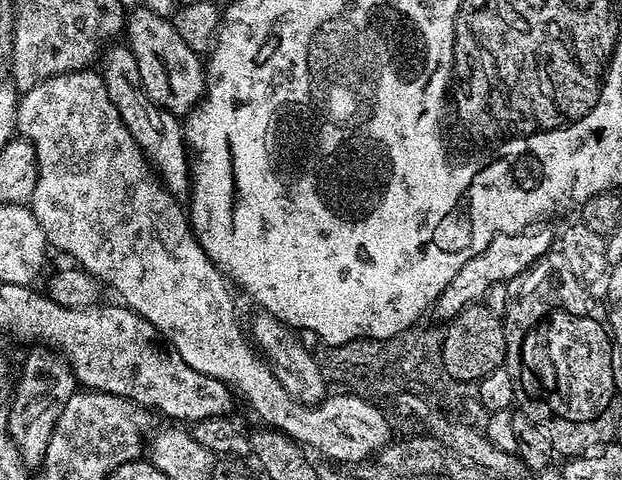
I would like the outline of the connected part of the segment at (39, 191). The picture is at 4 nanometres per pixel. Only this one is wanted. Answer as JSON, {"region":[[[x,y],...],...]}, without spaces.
{"region":[[[85,70],[82,72],[58,74],[52,78],[46,78],[42,82],[38,82],[38,86],[34,86],[29,92],[23,93],[16,105],[16,132],[23,139],[32,143],[36,151],[38,182],[34,186],[34,194],[30,201],[30,207],[34,218],[38,218],[38,226],[42,226],[45,241],[51,247],[53,244],[58,251],[65,252],[68,256],[73,256],[76,259],[73,261],[79,267],[86,269],[91,276],[95,276],[97,280],[103,282],[107,287],[109,284],[121,296],[117,297],[127,307],[138,313],[142,318],[146,318],[146,322],[150,322],[159,330],[160,335],[171,344],[175,352],[182,354],[182,362],[186,362],[188,366],[194,366],[194,370],[198,370],[200,374],[206,374],[210,378],[218,378],[223,384],[227,384],[233,393],[240,395],[241,392],[248,399],[249,406],[256,411],[257,418],[260,419],[260,422],[267,425],[267,427],[277,428],[280,432],[285,432],[290,439],[296,441],[297,444],[303,446],[305,449],[311,450],[313,453],[321,452],[322,455],[329,456],[330,459],[337,460],[340,464],[356,464],[359,460],[366,459],[367,456],[375,457],[381,448],[386,447],[390,443],[387,418],[370,401],[363,400],[360,394],[352,394],[356,396],[335,396],[335,394],[332,394],[322,401],[321,404],[303,404],[294,398],[290,398],[290,394],[286,394],[286,390],[282,390],[282,382],[278,382],[278,378],[268,366],[268,361],[257,355],[253,345],[250,343],[249,337],[246,335],[245,329],[243,332],[240,329],[239,322],[236,321],[236,304],[232,301],[233,289],[230,287],[229,281],[226,279],[224,273],[220,271],[218,265],[204,253],[204,248],[200,245],[197,233],[194,231],[185,209],[183,212],[180,209],[179,204],[181,203],[177,200],[177,197],[171,196],[167,188],[160,183],[152,165],[144,157],[144,151],[136,145],[134,138],[130,134],[130,130],[126,130],[126,126],[122,122],[122,118],[118,114],[114,102],[110,102],[110,94],[106,94],[104,78],[99,71]]]}

